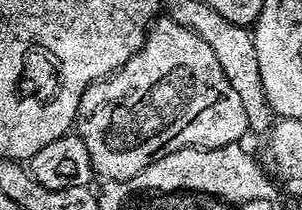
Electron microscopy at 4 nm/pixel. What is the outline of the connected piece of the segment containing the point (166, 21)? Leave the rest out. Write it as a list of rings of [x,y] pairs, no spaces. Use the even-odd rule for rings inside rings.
[[[170,18],[156,19],[151,27],[147,29],[147,34],[143,37],[142,46],[116,72],[112,72],[110,76],[104,79],[95,80],[87,86],[85,94],[81,94],[77,117],[77,135],[83,139],[85,147],[89,149],[89,158],[93,158],[96,177],[102,178],[104,176],[102,179],[107,182],[133,178],[141,170],[148,168],[153,161],[160,160],[162,156],[167,156],[170,152],[176,152],[182,148],[220,148],[226,144],[240,143],[244,139],[242,136],[248,135],[248,132],[249,129],[244,107],[241,106],[240,95],[233,90],[229,79],[225,76],[224,71],[221,70],[220,63],[217,62],[216,55],[209,48],[209,44],[203,42],[193,30],[187,29]]]

